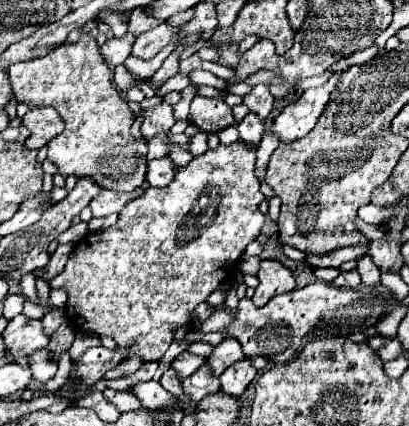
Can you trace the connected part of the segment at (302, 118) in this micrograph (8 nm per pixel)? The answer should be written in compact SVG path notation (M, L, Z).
M335 73L327 85L305 91L295 103L287 105L277 115L277 119L273 121L269 131L273 135L277 135L281 143L293 143L293 141L305 137L315 127L319 115L323 113L327 99L329 99L329 91L333 91L339 77L341 77L341 73Z

